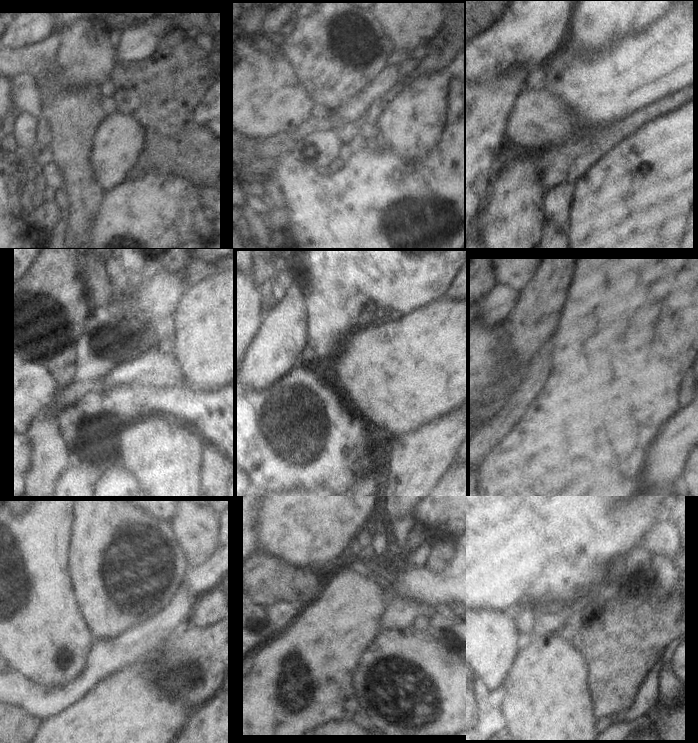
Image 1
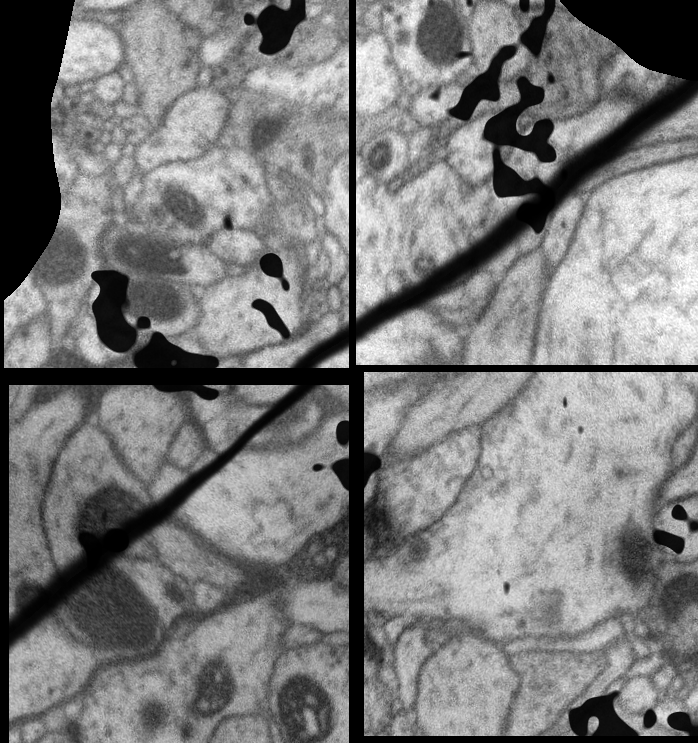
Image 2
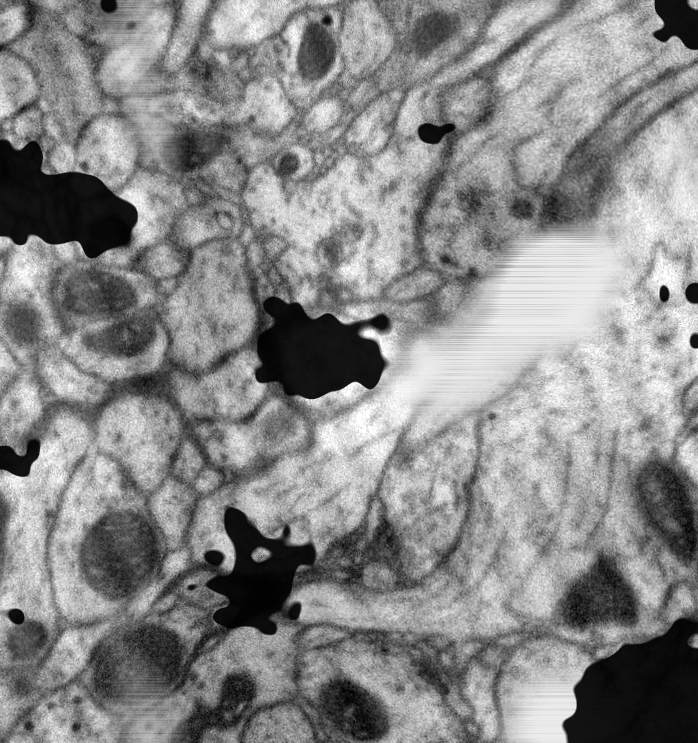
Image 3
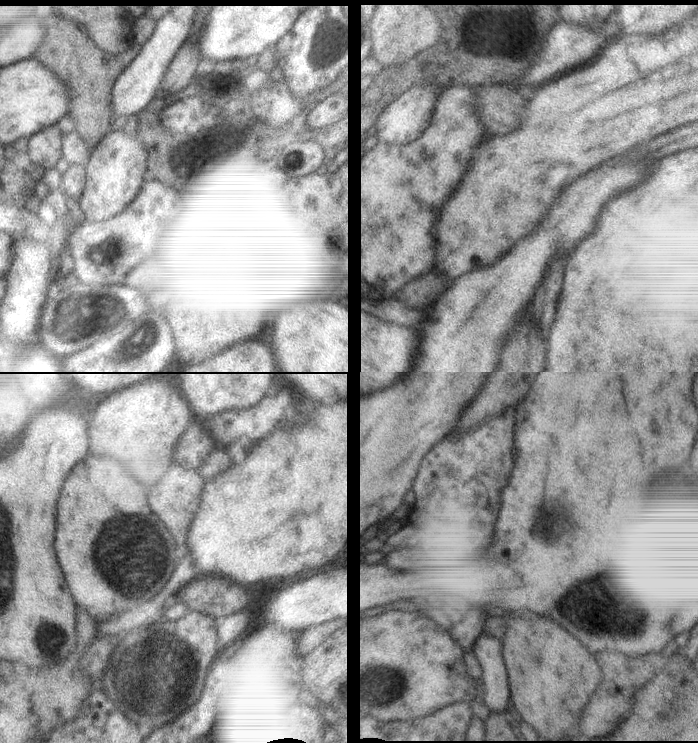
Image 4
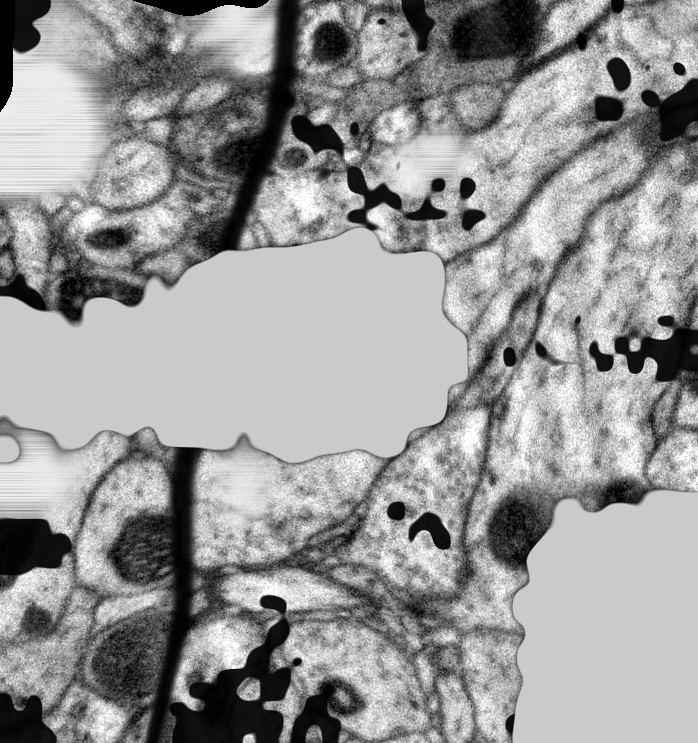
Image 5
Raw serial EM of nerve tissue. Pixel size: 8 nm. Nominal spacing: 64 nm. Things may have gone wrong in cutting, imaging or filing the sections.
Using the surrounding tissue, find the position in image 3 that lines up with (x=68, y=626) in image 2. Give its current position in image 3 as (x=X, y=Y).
(x=110, y=698)

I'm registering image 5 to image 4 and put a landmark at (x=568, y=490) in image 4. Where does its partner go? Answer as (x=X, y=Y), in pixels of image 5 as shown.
(x=530, y=502)

